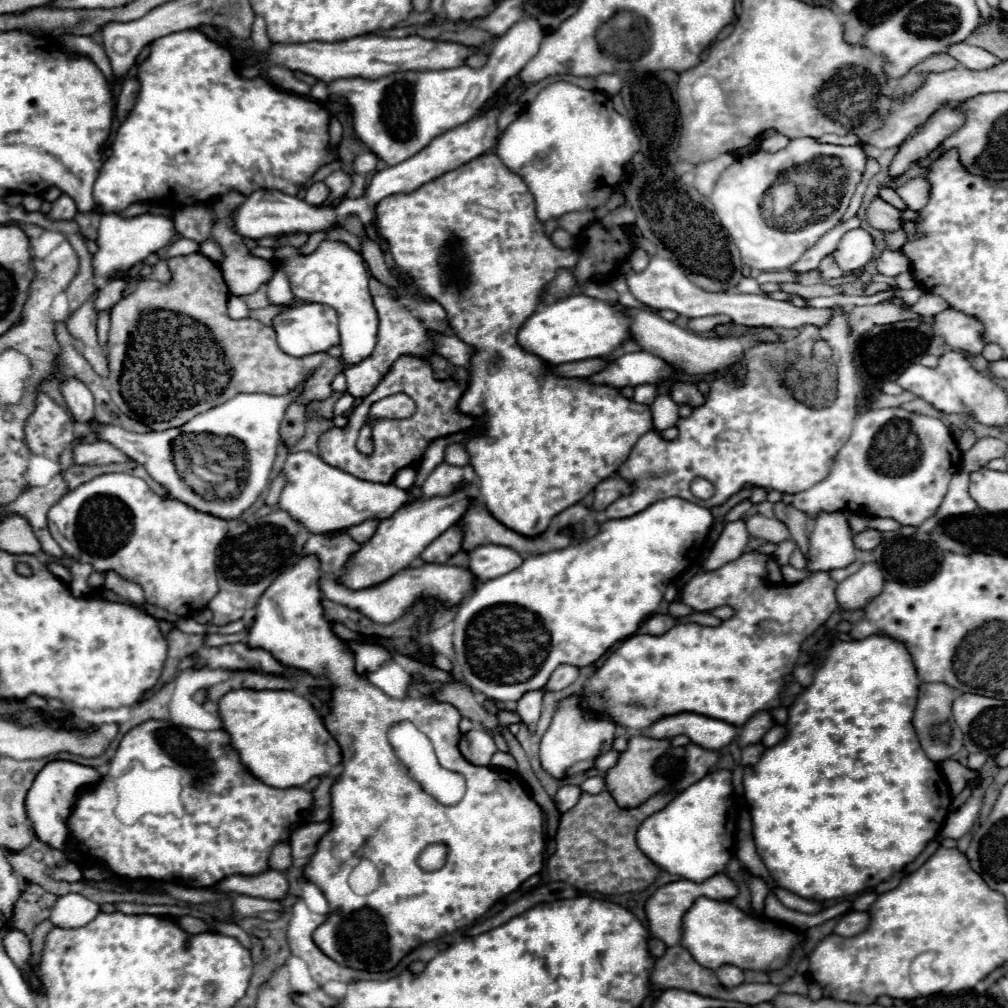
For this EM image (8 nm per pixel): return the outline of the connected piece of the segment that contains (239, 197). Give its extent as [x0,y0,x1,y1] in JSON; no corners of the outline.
[212,192,274,296]

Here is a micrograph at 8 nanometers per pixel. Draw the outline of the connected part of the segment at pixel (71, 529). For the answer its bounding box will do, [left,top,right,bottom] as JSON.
[48,474,228,616]

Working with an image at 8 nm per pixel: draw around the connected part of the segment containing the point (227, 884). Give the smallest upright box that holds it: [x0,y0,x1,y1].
[212,870,288,900]

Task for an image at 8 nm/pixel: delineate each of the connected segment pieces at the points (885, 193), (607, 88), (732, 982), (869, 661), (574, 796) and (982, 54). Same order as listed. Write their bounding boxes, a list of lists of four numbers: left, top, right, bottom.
[[878,186,906,210],[594,74,622,96],[716,966,744,986],[742,634,952,902],[554,784,582,812],[946,42,1002,70]]

